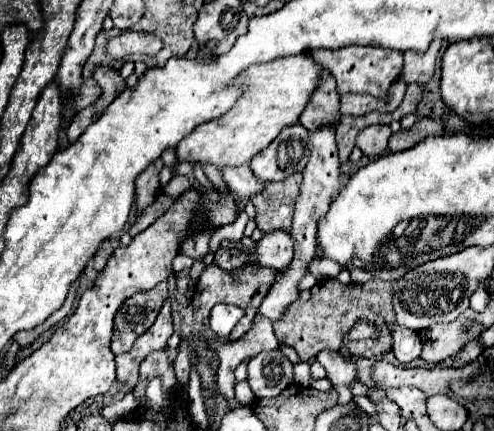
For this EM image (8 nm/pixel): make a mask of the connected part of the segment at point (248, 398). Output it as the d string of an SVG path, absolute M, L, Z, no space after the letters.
M247 381L237 383L237 393L235 393L235 397L237 397L243 405L247 405L247 403L253 401L253 393L251 393L251 387L249 387Z

